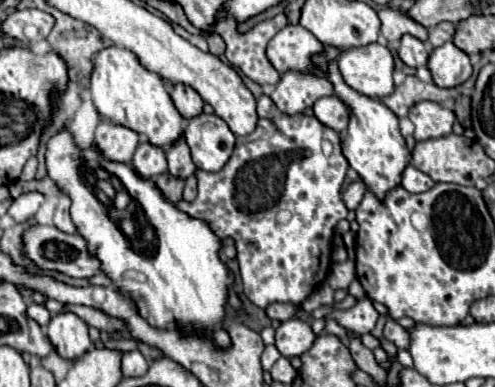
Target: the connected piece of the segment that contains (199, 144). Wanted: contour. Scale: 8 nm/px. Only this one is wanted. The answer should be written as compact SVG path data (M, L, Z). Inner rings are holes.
M201 114L185 124L185 138L191 148L193 164L199 170L219 172L235 146L235 134L217 114Z

